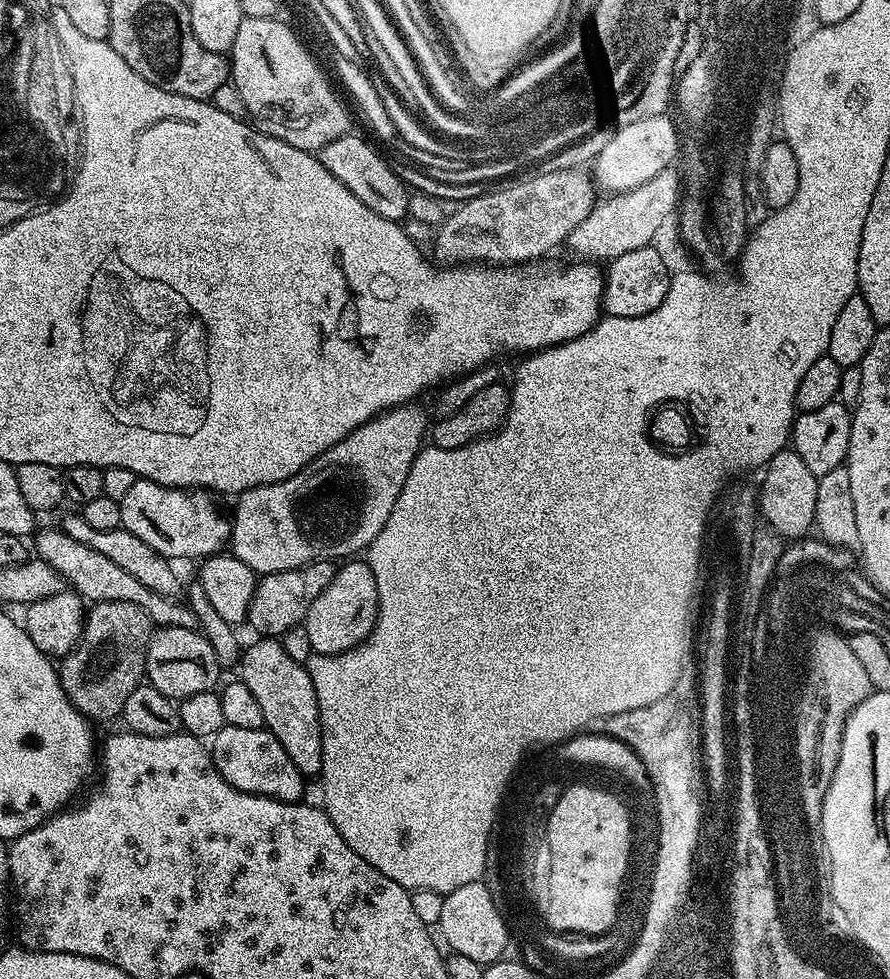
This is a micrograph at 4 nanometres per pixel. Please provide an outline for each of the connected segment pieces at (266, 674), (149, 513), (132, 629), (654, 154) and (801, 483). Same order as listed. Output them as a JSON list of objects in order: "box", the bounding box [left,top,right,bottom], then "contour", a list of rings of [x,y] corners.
[{"box":[238,638,322,778],"contour":[[[256,638],[249,648],[247,646],[243,649],[238,661],[239,668],[238,679],[254,693],[258,707],[262,709],[264,727],[274,734],[274,738],[278,738],[278,742],[282,742],[282,750],[286,750],[286,754],[290,754],[290,762],[294,762],[294,766],[298,766],[298,770],[305,778],[319,777],[322,770],[320,715],[318,714],[318,698],[314,694],[314,682],[310,682],[307,667],[294,662],[294,658],[290,658],[290,654],[286,654],[279,639]]]},{"box":[120,478,232,561],"contour":[[[137,478],[126,498],[120,500],[120,523],[127,532],[142,538],[146,546],[173,561],[214,556],[229,543],[232,525],[229,517],[223,516],[204,496],[207,495],[193,494],[183,488],[168,488],[152,480]]]},{"box":[58,602,154,721],"contour":[[[98,602],[87,609],[84,617],[84,633],[80,635],[80,641],[76,649],[68,653],[59,661],[58,671],[62,690],[66,690],[66,698],[89,721],[112,720],[121,715],[126,706],[126,698],[145,679],[146,654],[150,646],[154,626],[150,618],[138,606],[131,602]]]},{"box":[590,115,681,193],"contour":[[[641,115],[637,121],[628,120],[605,142],[596,156],[590,169],[595,183],[605,193],[628,192],[634,186],[642,186],[642,182],[650,182],[654,174],[669,167],[677,159],[681,151],[680,134],[671,115]]]},{"box":[759,450,818,538],"contour":[[[794,450],[774,454],[774,458],[763,469],[764,484],[759,485],[759,515],[768,519],[768,524],[780,536],[804,538],[813,531],[814,502],[818,502],[818,478],[798,458]]]}]

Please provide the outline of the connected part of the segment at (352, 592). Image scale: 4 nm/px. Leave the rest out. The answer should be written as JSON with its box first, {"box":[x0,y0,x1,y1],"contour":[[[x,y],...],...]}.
{"box":[302,558,378,656],"contour":[[[352,558],[337,567],[334,582],[330,582],[330,586],[326,586],[326,590],[322,590],[322,594],[318,594],[318,598],[314,598],[314,603],[310,605],[302,627],[310,637],[310,646],[315,655],[333,656],[358,647],[371,634],[372,627],[376,625],[377,614],[378,582],[374,582],[374,570],[370,570],[367,559]]]}

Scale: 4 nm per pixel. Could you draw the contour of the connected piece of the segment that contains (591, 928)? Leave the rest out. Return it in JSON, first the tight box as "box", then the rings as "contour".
{"box":[542,784,632,936],"contour":[[[592,784],[565,787],[547,821],[549,854],[546,857],[546,899],[542,919],[553,933],[598,936],[609,931],[620,908],[620,887],[632,856],[632,820],[628,808],[612,792]]]}

